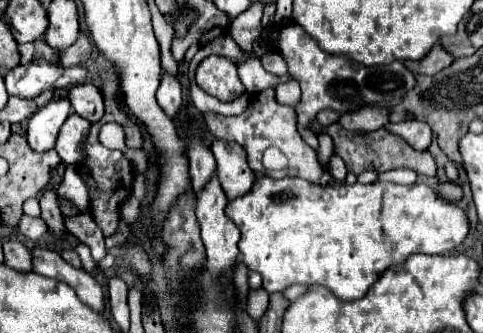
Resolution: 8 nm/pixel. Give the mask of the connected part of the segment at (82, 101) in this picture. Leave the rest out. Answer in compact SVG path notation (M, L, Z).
M80 83L74 85L68 91L68 101L72 103L74 111L88 119L90 123L96 123L102 119L104 115L104 101L102 101L102 93L98 91L98 87L94 87L92 83Z

